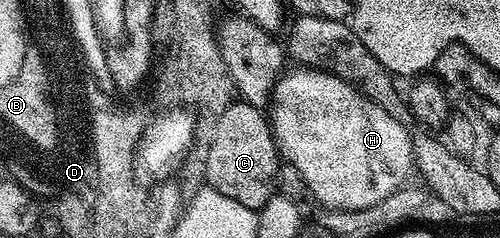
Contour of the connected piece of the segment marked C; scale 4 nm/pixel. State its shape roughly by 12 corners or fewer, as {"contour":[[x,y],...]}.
{"contour":[[236,102],[202,159],[207,186],[254,212],[282,166],[261,108]]}

